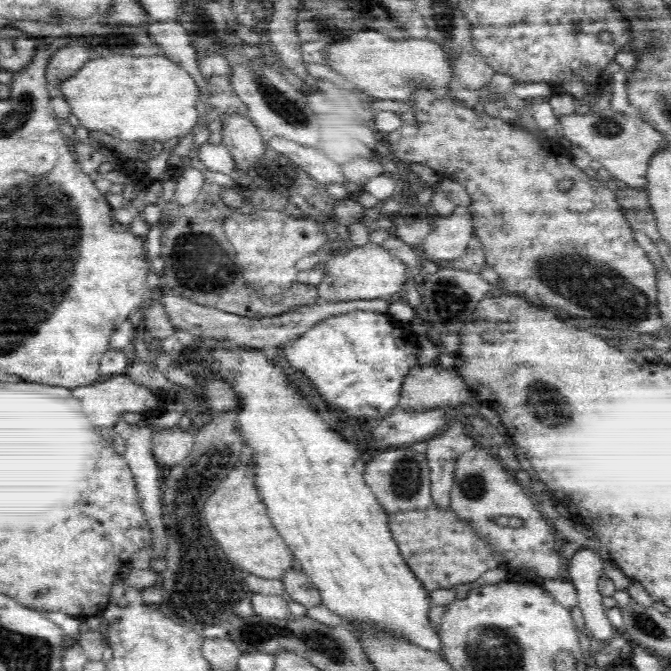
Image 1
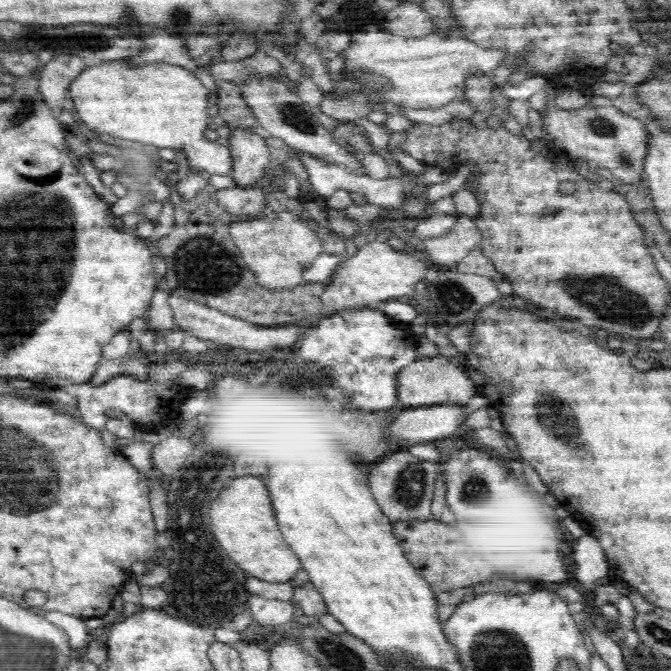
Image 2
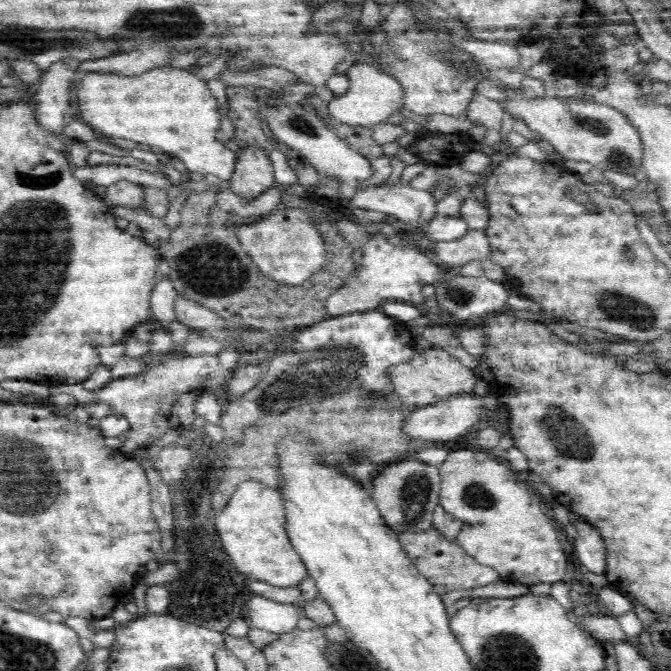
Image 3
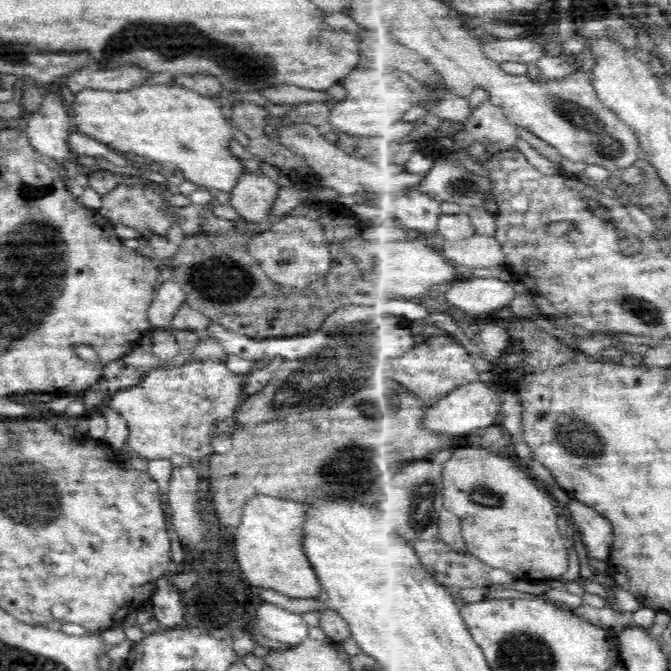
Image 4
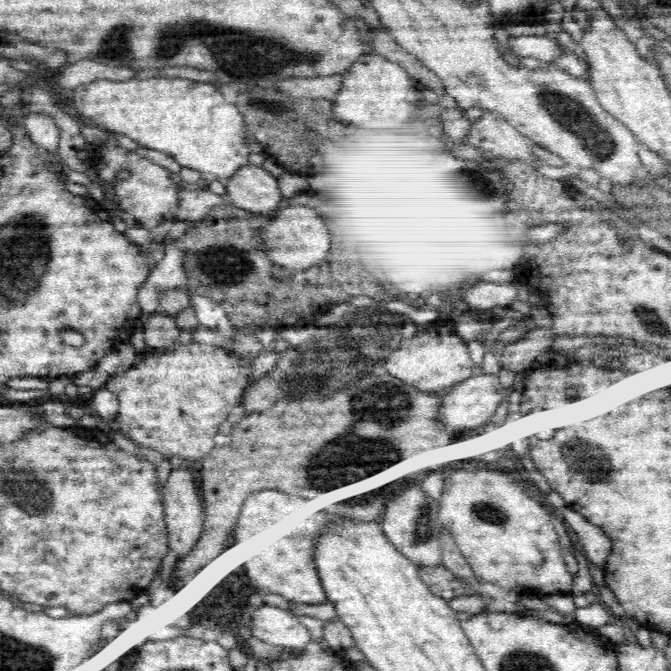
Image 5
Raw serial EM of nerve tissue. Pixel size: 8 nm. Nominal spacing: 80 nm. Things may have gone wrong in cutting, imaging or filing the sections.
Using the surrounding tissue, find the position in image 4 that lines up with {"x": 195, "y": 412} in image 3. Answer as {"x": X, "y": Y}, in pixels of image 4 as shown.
{"x": 199, "y": 421}

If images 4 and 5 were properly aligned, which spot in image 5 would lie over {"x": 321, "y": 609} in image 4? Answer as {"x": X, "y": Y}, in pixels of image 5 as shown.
{"x": 319, "y": 612}

